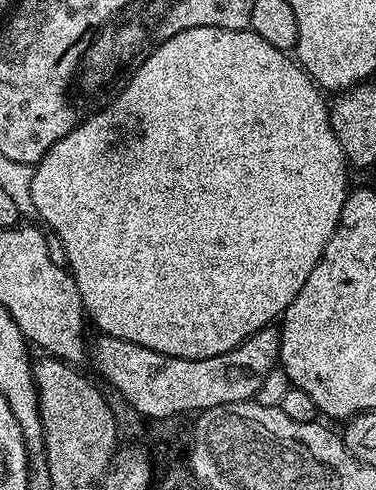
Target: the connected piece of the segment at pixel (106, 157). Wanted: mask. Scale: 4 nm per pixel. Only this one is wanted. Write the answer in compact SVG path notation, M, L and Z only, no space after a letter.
M192 27L188 31L180 31L180 35L172 35L172 39L168 39L164 43L160 43L160 47L156 47L152 51L152 55L148 55L148 59L144 59L144 63L140 63L138 70L131 75L130 82L124 86L110 104L80 122L72 131L68 131L68 135L64 135L64 139L60 139L44 154L41 161L34 166L32 175L34 213L43 221L41 224L49 232L56 234L64 242L64 251L68 251L68 268L80 291L83 310L92 325L98 328L98 331L107 337L128 339L128 343L136 343L140 347L160 351L164 355L172 355L180 359L208 359L212 355L224 355L238 345L243 345L253 333L267 328L271 323L277 322L281 318L282 314L286 312L286 308L292 303L292 299L296 299L296 295L300 295L300 287L304 287L304 283L308 283L308 275L312 275L312 267L316 267L316 263L322 258L324 247L332 239L338 226L348 192L348 184L346 185L348 162L330 126L327 98L324 99L321 95L323 96L319 86L314 84L314 80L306 74L306 70L289 52L272 47L272 43L264 43L264 39L260 39L260 35L256 35L249 28Z

